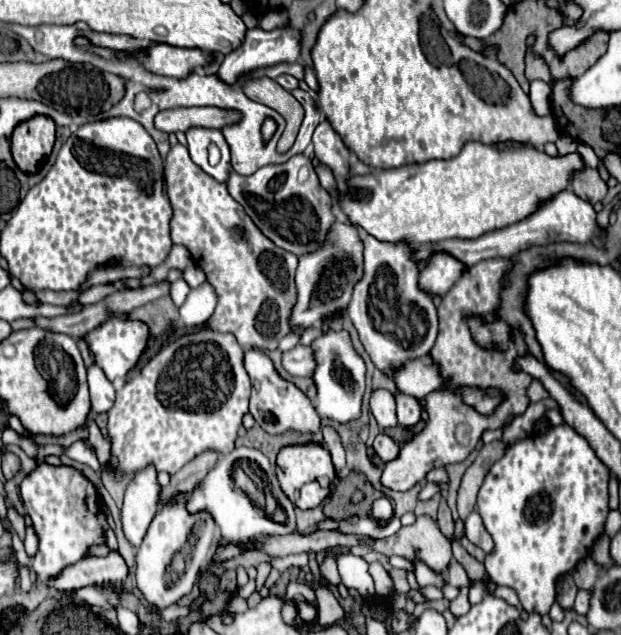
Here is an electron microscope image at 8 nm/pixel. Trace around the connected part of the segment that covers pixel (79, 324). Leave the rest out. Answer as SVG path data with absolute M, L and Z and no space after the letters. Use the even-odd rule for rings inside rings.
M122 267L114 269L114 271L92 271L90 277L82 283L82 309L78 313L68 313L62 317L54 317L54 319L46 319L46 317L36 317L36 323L44 329L56 331L56 333L66 333L72 335L74 339L84 337L84 331L90 331L92 327L98 327L100 323L104 323L104 319L108 319L108 311L132 311L140 305L146 305L150 301L156 301L164 295L170 295L170 281L158 281L152 283L148 287L138 287L138 289L128 289L124 287L124 275L122 275Z

